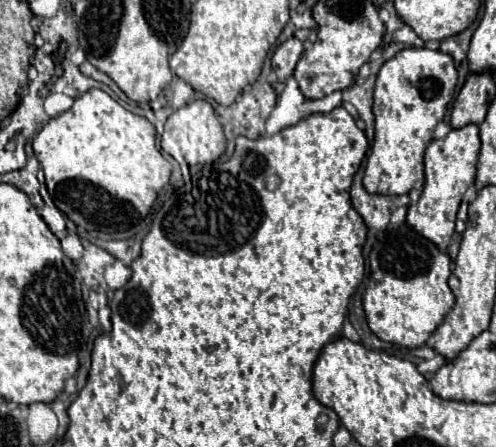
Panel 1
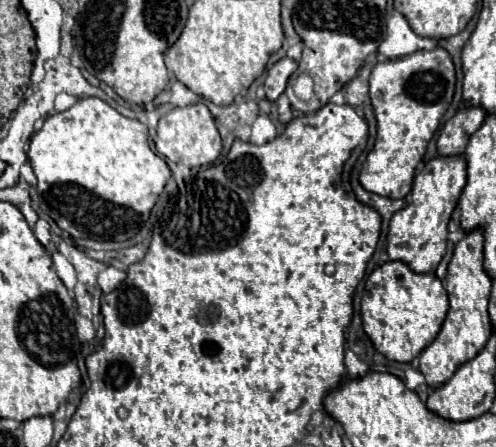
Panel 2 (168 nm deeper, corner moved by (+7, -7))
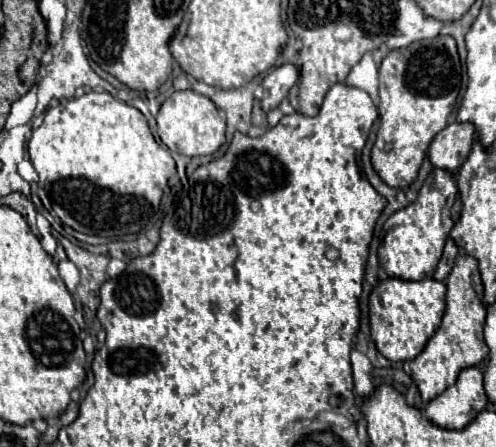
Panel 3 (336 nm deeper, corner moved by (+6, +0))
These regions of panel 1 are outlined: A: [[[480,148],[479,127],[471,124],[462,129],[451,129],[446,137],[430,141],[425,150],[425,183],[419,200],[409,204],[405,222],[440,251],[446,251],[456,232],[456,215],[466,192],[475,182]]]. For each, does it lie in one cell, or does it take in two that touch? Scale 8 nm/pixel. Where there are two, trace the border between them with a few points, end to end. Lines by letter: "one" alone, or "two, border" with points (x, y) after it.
A: one

